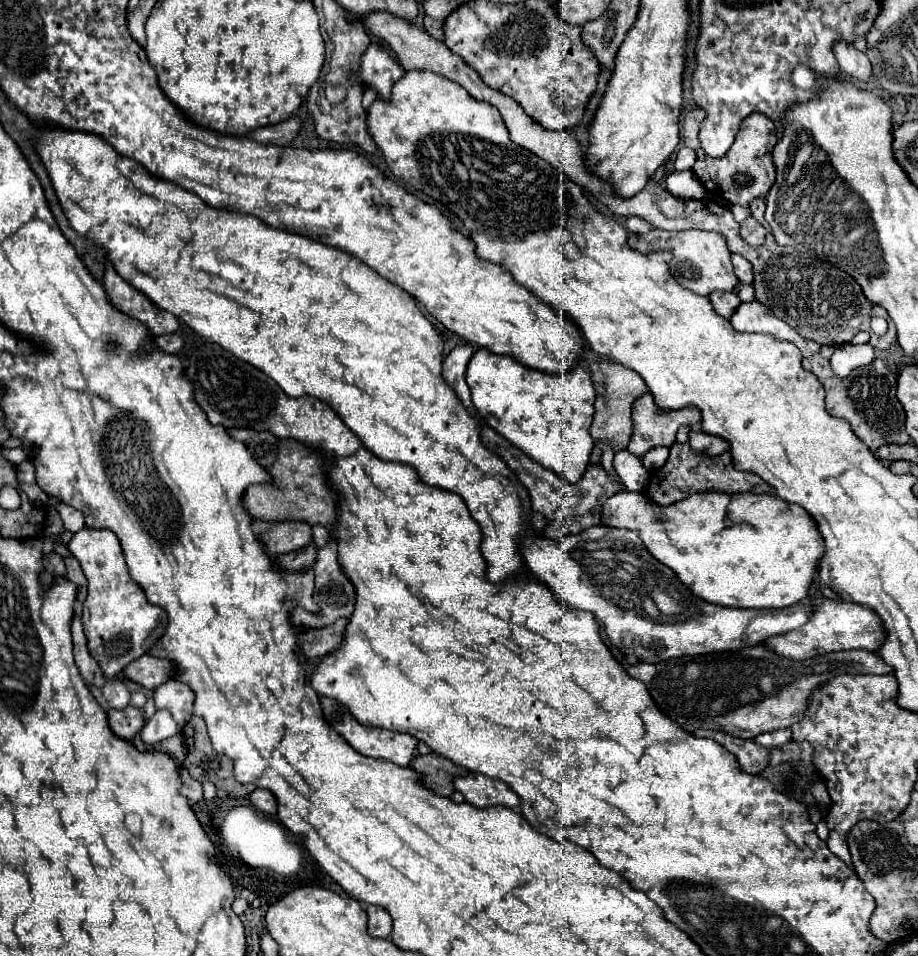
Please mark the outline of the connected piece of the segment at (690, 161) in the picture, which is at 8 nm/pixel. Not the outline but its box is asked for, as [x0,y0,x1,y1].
[673,146,695,170]

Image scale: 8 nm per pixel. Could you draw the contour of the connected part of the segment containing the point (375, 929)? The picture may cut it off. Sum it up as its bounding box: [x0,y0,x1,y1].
[367,906,391,938]

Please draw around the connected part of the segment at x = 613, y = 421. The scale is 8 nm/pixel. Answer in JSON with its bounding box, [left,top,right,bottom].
[587,360,649,464]

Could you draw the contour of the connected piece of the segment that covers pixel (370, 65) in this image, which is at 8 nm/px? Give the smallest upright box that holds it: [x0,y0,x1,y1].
[359,44,401,100]

